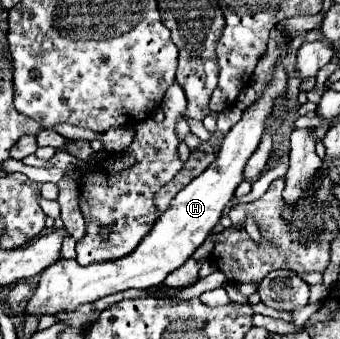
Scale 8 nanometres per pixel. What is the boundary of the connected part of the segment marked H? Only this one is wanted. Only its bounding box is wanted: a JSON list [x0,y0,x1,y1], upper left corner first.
[25,57,287,317]

